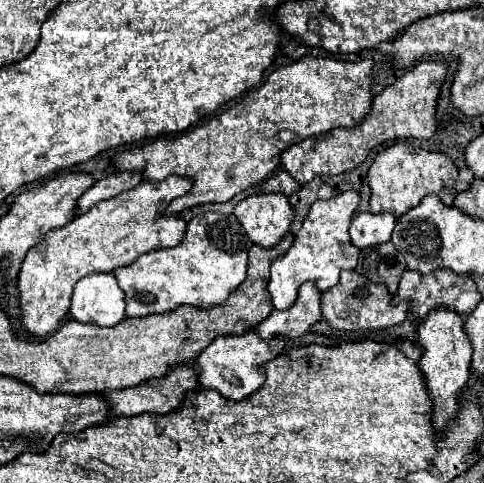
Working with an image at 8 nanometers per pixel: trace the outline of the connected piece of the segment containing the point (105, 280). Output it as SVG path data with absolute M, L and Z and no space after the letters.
M89 274L75 284L73 304L69 310L73 320L91 322L97 326L115 326L125 318L125 292L119 288L115 274Z

